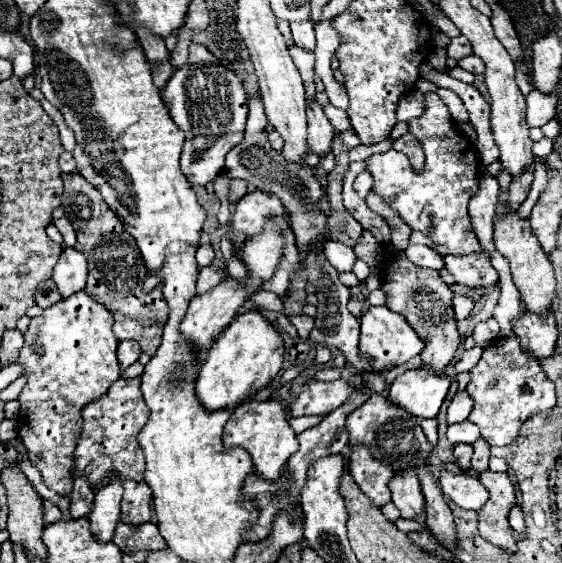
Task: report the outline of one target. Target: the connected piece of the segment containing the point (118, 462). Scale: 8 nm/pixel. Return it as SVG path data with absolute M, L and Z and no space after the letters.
M140 378L116 380L108 394L82 408L84 428L76 446L74 476L86 474L92 488L102 486L114 472L124 484L122 520L126 524L144 524L152 518L152 492L144 482L144 452L138 444L138 432L148 422L148 406L140 392Z

